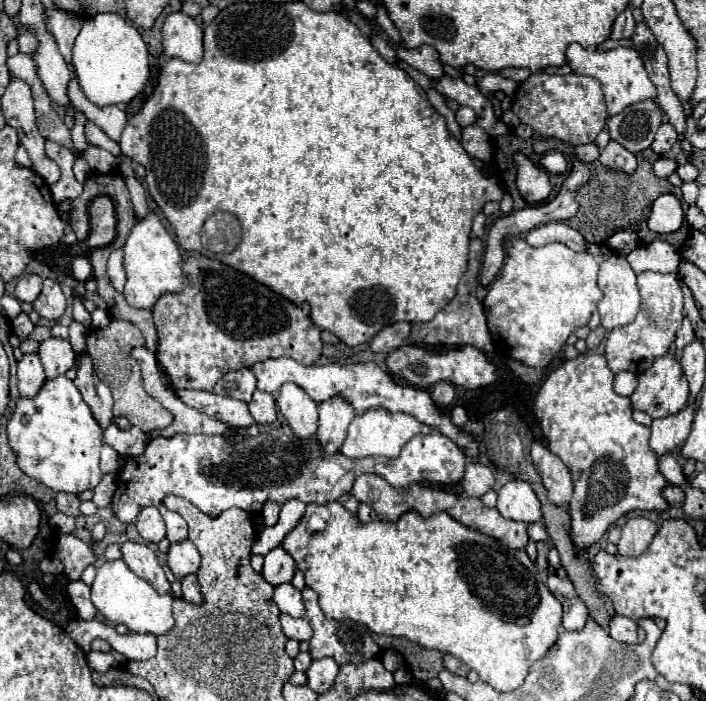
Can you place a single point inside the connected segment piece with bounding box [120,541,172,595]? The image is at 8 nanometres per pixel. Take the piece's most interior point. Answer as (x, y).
(141, 559)

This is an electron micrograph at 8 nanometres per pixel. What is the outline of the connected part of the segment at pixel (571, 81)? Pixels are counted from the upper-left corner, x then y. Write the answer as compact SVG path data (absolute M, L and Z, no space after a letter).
M574 73L530 75L524 83L518 85L512 111L524 125L530 125L538 135L548 139L554 137L572 145L592 143L608 119L600 81L594 77L582 77Z

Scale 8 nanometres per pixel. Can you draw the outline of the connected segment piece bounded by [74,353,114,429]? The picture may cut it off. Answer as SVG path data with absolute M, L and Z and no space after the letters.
M80 353L76 359L76 379L74 385L80 389L84 401L92 409L96 421L106 429L114 415L112 415L112 393L108 385L104 385L92 367L92 357L88 353Z

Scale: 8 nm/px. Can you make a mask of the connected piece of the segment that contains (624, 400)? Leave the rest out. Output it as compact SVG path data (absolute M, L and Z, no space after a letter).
M582 353L572 361L566 361L552 371L542 383L536 399L534 413L540 419L542 435L548 441L548 449L558 455L572 473L574 495L570 501L572 515L572 541L582 551L596 543L610 525L630 511L666 511L668 501L662 497L662 489L670 483L658 471L658 457L652 453L648 439L650 429L632 419L632 405L628 397L616 395L612 389L614 373L608 369L604 355Z

